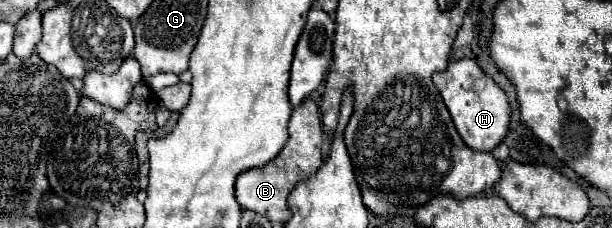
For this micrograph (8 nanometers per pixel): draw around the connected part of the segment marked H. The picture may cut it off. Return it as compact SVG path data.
M468 58L450 62L448 68L444 72L436 72L432 80L440 90L440 96L462 140L478 152L490 152L496 148L506 136L510 122L510 104L504 90L490 76L486 76L474 60Z

